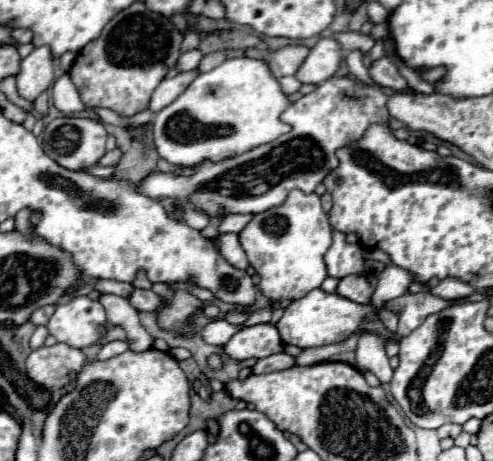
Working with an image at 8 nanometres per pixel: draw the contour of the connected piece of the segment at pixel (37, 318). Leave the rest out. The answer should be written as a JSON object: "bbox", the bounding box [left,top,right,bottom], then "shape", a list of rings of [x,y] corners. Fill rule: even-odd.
{"bbox":[30,305,56,325],"shape":[[[46,305],[46,307],[40,307],[40,309],[36,309],[36,311],[30,315],[30,321],[32,321],[34,325],[46,325],[46,323],[48,323],[48,319],[52,317],[54,309],[56,309],[56,305]]]}

